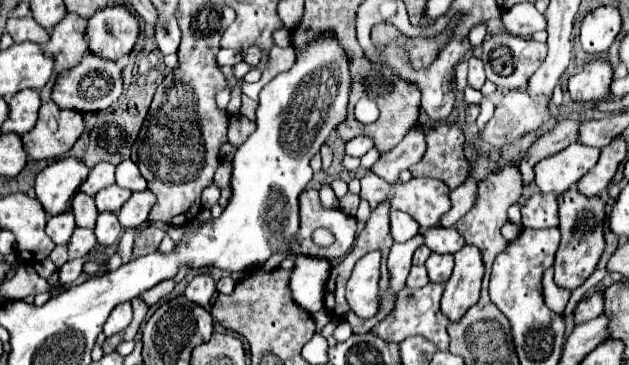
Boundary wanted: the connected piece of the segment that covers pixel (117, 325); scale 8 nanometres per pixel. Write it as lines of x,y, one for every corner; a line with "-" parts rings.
119,304
119,308
115,308
105,324
105,336
111,336
111,334
119,334
123,332
129,324
131,324
131,318
133,318
133,310
131,310
131,304

